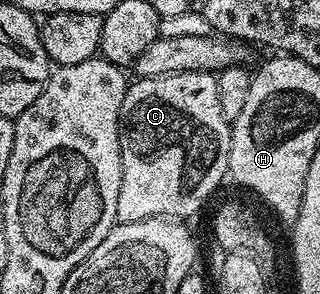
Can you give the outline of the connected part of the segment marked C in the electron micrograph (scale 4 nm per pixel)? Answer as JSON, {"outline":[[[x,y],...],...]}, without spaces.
{"outline":[[[183,70],[166,76],[136,78],[122,100],[120,113],[122,184],[118,188],[117,223],[147,218],[189,220],[194,217],[228,174],[231,139],[232,124],[222,112],[215,73]]]}

